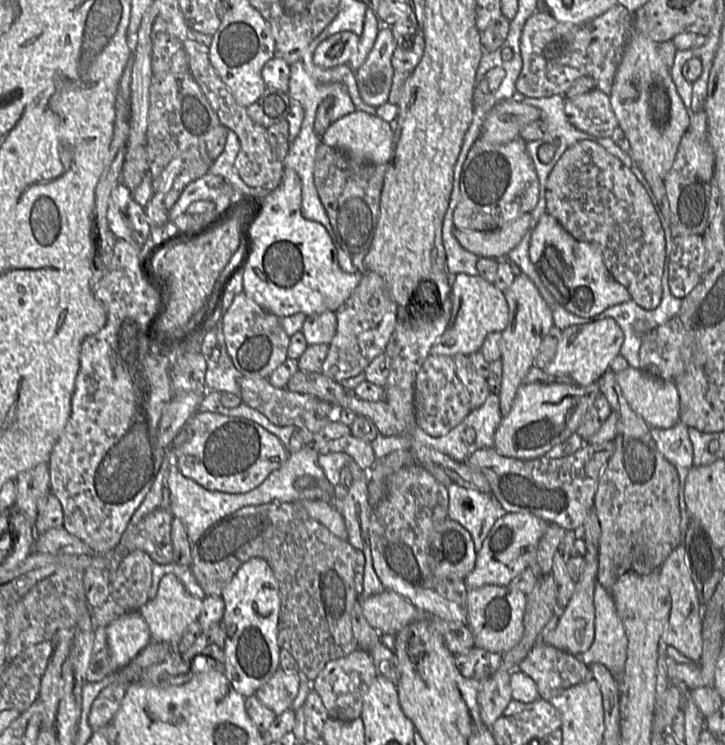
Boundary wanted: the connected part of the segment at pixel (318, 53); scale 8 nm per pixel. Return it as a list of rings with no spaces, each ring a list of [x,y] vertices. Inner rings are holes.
[[[341,31],[323,40],[313,53],[313,63],[321,68],[330,69],[349,64],[351,57],[357,53],[360,36],[351,31]]]

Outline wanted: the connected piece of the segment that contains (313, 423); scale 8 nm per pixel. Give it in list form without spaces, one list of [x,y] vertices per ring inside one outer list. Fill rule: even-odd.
[[[241,376],[238,383],[242,402],[261,412],[276,426],[293,425],[302,431],[317,433],[331,421],[329,418],[319,418],[316,415],[315,411],[319,399],[315,396],[274,387],[268,379],[262,377]]]

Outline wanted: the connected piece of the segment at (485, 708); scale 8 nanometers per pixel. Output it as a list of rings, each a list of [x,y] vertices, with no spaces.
[[[496,671],[485,679],[478,693],[482,723],[490,729],[512,700],[510,677],[513,671]]]

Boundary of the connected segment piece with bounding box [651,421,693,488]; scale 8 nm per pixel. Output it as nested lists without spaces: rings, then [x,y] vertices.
[[[679,421],[669,429],[651,429],[651,435],[658,450],[677,469],[682,488],[684,488],[687,475],[693,466],[693,446],[688,428]]]

